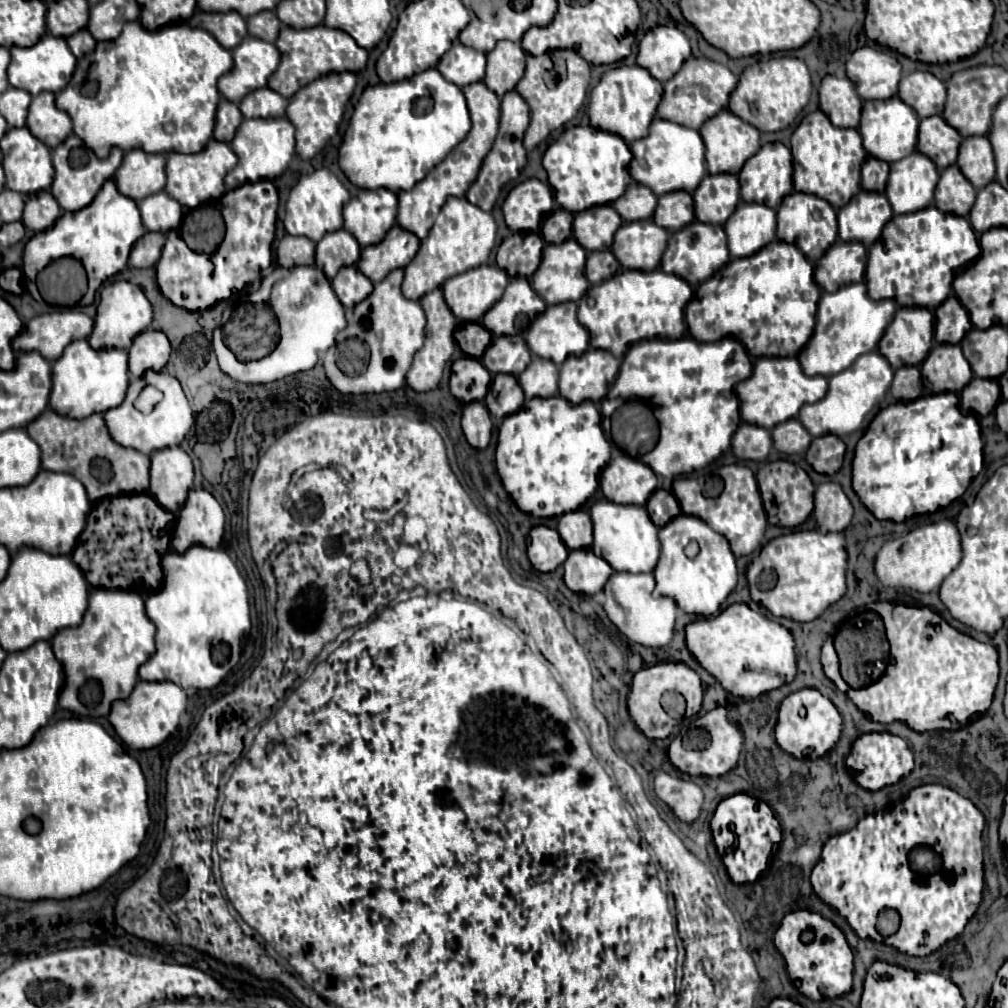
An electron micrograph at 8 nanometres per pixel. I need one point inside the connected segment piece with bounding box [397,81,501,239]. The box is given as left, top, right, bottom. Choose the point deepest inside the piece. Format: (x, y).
(418, 208)

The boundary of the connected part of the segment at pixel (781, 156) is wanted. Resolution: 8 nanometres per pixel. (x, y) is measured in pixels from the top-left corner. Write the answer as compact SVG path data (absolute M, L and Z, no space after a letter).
M765 143L759 153L755 153L741 169L739 181L741 181L741 197L743 201L763 203L771 209L777 209L785 195L793 191L793 167L791 167L791 151L783 143Z

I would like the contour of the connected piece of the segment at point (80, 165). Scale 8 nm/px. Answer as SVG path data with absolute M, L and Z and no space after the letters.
M69 135L57 149L53 149L53 167L55 167L55 179L51 185L53 197L57 197L57 203L61 205L63 211L79 211L85 205L93 201L101 185L113 177L117 167L121 165L123 151L113 149L107 159L99 159L91 149L83 145L83 141L75 135Z

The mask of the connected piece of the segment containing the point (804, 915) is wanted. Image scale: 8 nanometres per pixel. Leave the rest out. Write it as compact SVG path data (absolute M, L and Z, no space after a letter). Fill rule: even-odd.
M793 911L785 915L777 933L775 933L775 947L781 951L787 971L795 987L811 997L813 1001L833 999L851 991L851 977L853 977L854 954L843 931L835 927L829 919L823 919L819 913L813 911ZM811 929L815 933L811 943L801 941L801 933Z

